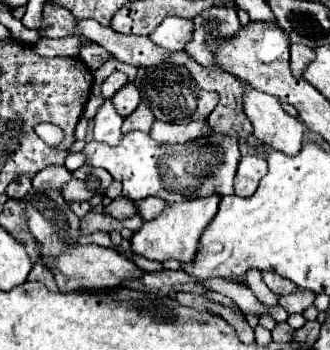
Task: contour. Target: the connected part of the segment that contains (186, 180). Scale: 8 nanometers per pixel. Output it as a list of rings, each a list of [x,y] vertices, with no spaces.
[[[131,131],[123,135],[121,143],[115,147],[99,141],[89,141],[83,151],[89,165],[107,169],[111,177],[123,185],[125,197],[133,201],[145,197],[161,197],[171,203],[203,199],[211,195],[233,195],[233,177],[241,159],[237,139],[217,131],[211,131],[209,137],[193,139],[185,145],[157,143],[149,137],[149,133]]]

